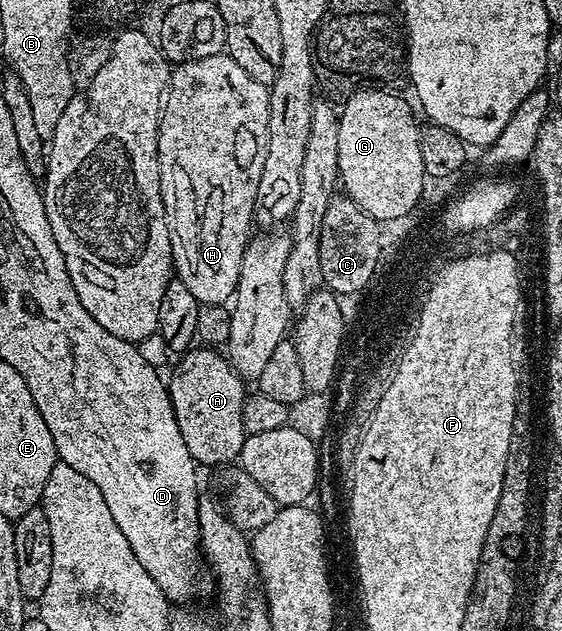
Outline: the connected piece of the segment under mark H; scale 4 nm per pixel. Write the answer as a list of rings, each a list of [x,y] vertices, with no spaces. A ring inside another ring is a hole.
[[[227,54],[212,56],[203,62],[196,62],[186,66],[180,65],[177,69],[172,70],[172,78],[168,81],[168,88],[160,114],[160,129],[158,130],[160,189],[162,190],[162,202],[168,219],[168,229],[172,231],[172,262],[175,275],[184,283],[186,290],[190,290],[190,294],[194,294],[194,298],[201,306],[224,303],[227,305],[236,294],[244,251],[248,248],[248,241],[254,232],[258,182],[262,178],[262,166],[266,166],[269,91],[269,85],[256,82],[254,78],[250,78],[250,75],[246,74],[246,71],[242,70],[242,67],[234,62],[234,58]]]

